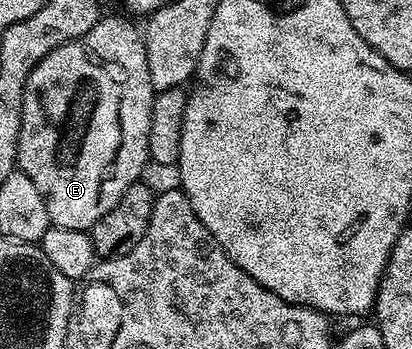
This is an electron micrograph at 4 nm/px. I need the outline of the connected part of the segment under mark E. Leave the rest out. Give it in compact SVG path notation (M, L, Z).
M101 17L100 22L94 24L94 28L90 28L90 32L86 32L86 36L78 36L78 40L70 40L66 44L54 48L54 52L47 54L32 69L26 80L26 92L22 104L22 120L16 145L16 166L26 176L30 176L30 180L34 180L38 192L42 192L42 196L46 200L46 212L51 225L91 231L94 223L102 220L102 216L106 216L106 212L110 212L110 208L114 208L114 204L118 204L118 200L122 200L122 192L126 192L126 188L130 188L130 184L140 181L142 168L150 161L148 137L150 136L150 112L152 111L153 97L150 68L146 64L144 35L139 25L135 26L134 23L127 22L124 18Z

